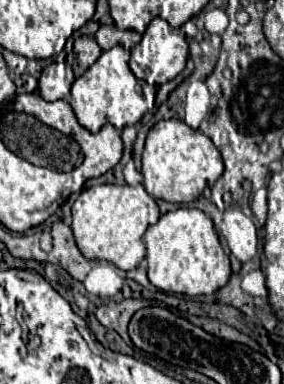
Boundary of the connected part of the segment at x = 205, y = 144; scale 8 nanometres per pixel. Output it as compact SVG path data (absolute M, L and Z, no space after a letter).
M168 119L156 123L146 137L146 149L142 155L144 187L154 199L170 203L192 203L206 187L212 187L224 171L222 157L214 143L200 131L188 127L180 119Z

